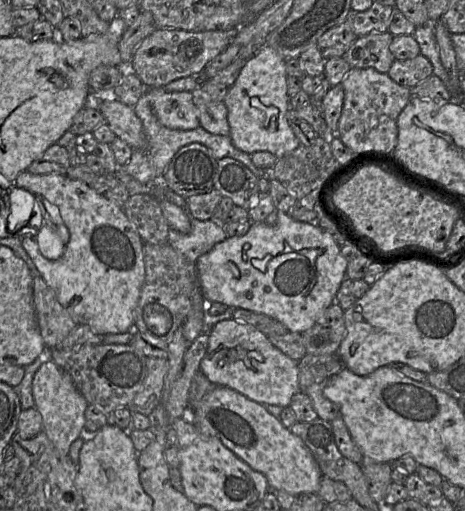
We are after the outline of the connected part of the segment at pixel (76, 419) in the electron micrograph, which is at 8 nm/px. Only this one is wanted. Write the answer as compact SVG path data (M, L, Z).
M53 360L42 363L32 382L35 408L42 417L43 431L62 454L68 454L72 442L82 433L85 426L85 410L88 405L85 397L75 386L72 377Z

